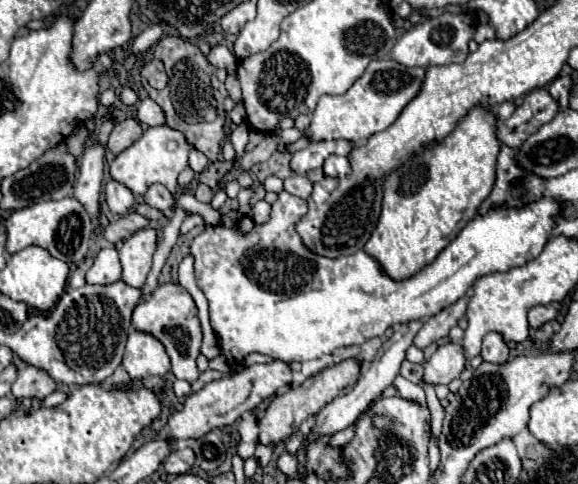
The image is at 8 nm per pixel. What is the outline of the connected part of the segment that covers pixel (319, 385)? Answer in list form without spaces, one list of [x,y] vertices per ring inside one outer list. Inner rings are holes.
[[[347,359],[305,379],[299,389],[289,389],[285,395],[275,397],[265,409],[265,417],[259,421],[259,443],[279,445],[283,439],[289,439],[291,433],[303,425],[303,421],[317,415],[329,401],[349,393],[349,389],[353,389],[353,385],[357,383],[357,379],[359,379],[359,363],[355,359]]]

